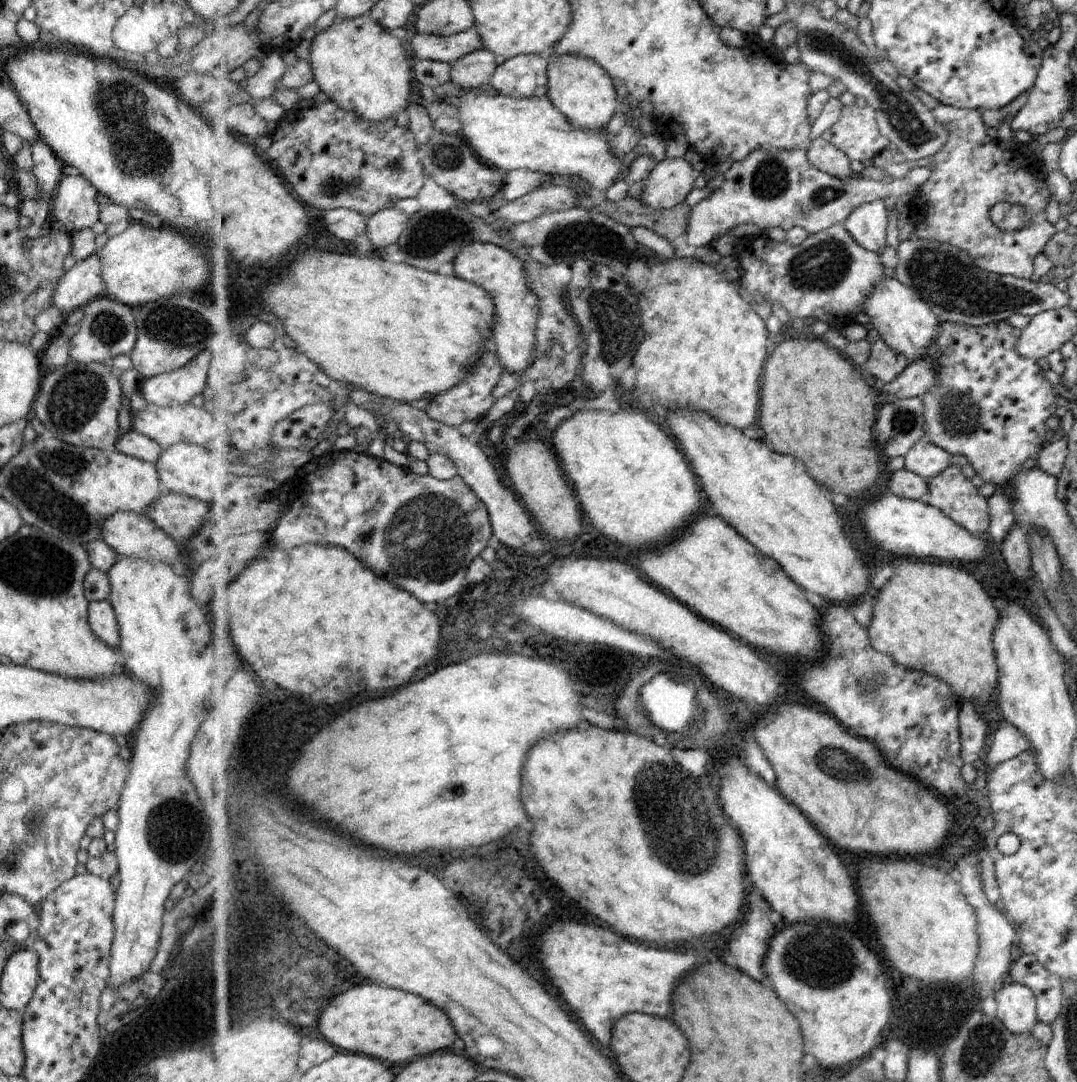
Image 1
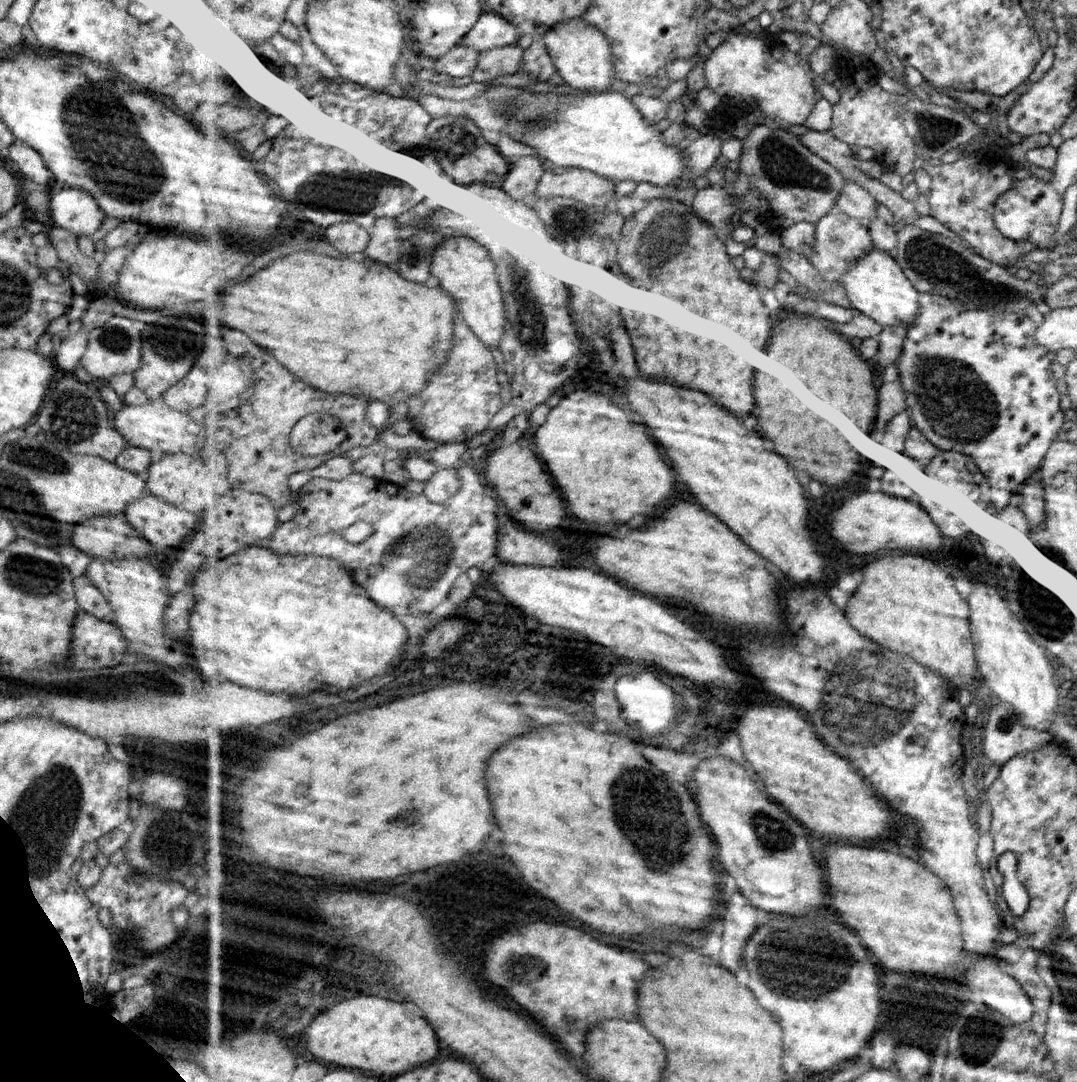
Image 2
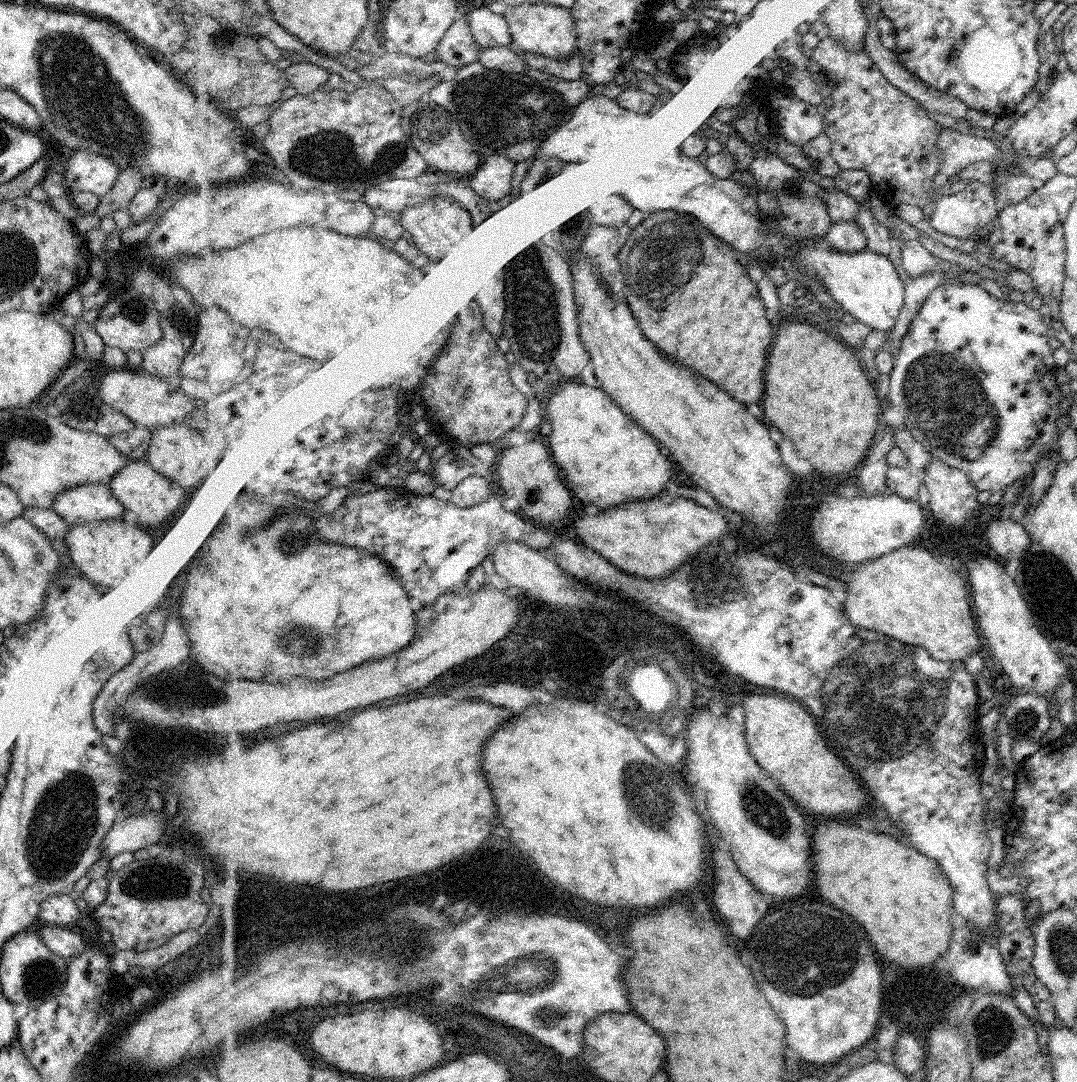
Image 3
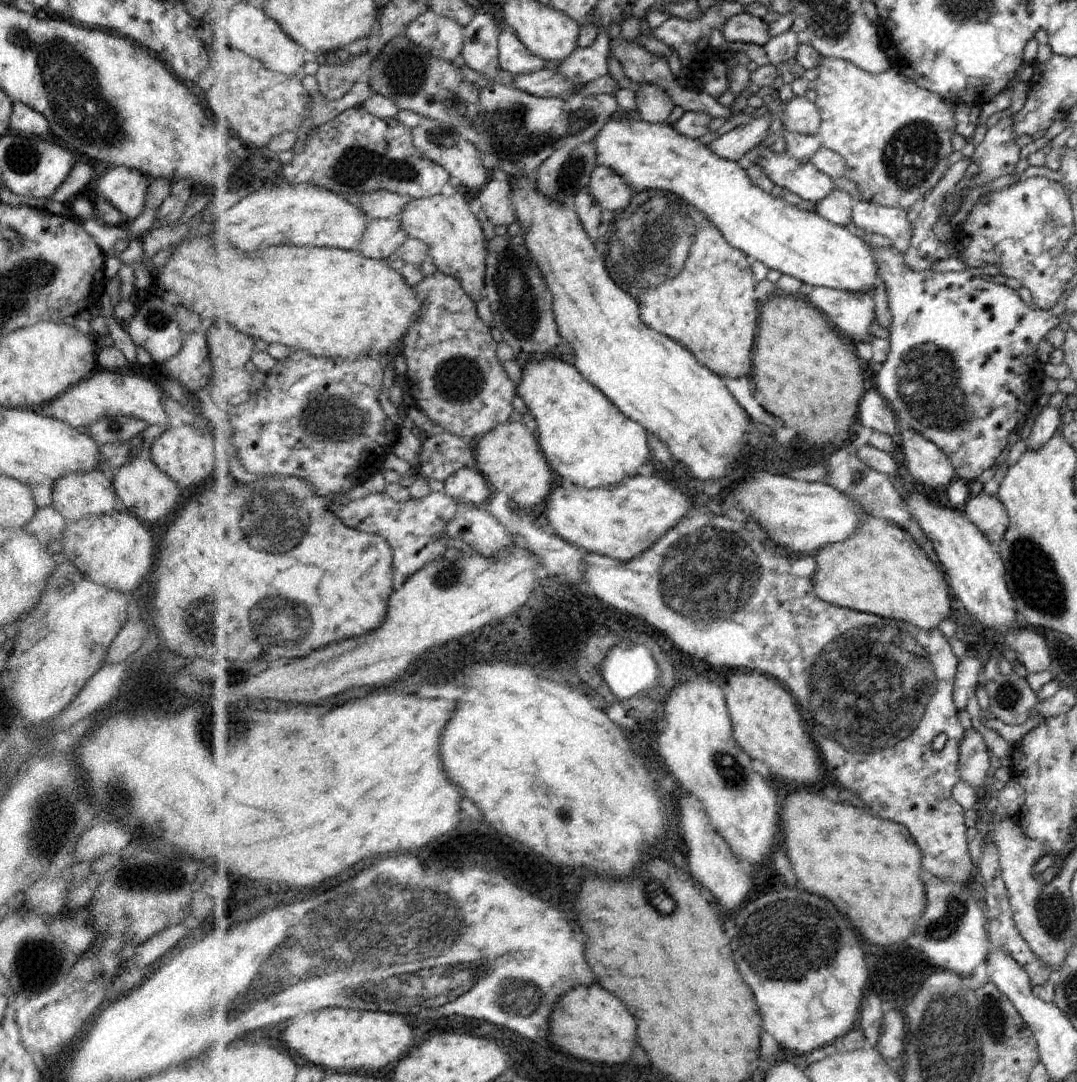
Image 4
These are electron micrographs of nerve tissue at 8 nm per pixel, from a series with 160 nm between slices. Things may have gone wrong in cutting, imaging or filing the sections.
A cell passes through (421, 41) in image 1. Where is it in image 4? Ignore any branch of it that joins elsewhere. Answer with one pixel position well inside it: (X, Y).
(516, 59)

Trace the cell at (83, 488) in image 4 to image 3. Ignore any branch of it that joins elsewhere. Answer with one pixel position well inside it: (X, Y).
(88, 502)

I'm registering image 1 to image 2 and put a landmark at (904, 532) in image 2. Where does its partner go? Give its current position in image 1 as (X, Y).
(909, 524)

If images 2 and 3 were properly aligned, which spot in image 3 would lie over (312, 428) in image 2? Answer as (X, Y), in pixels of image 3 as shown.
(333, 428)

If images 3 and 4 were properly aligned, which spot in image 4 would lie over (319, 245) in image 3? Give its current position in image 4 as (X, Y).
(334, 262)

